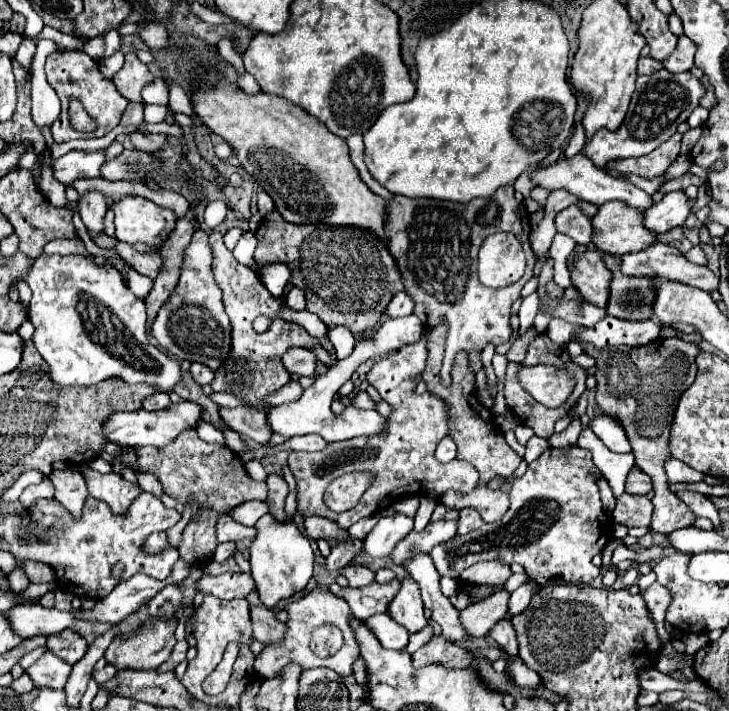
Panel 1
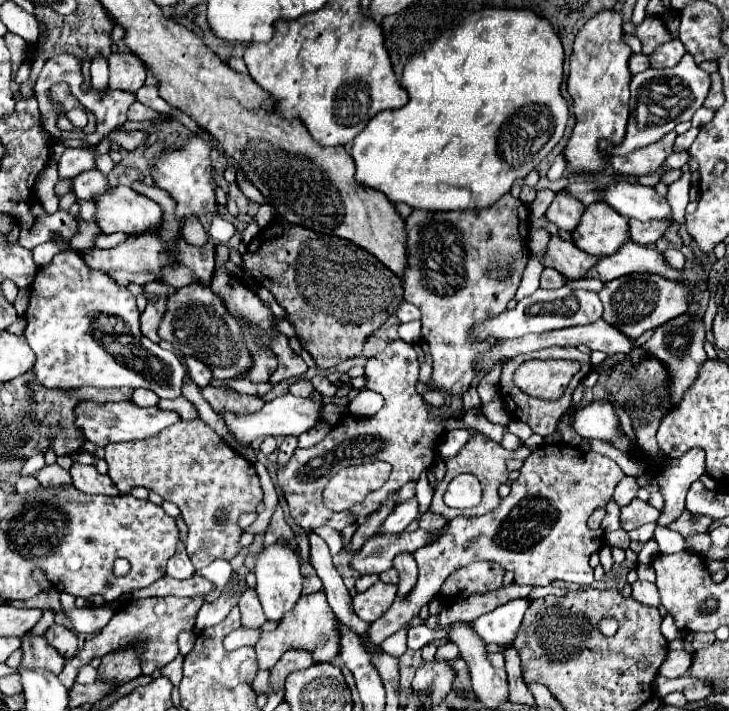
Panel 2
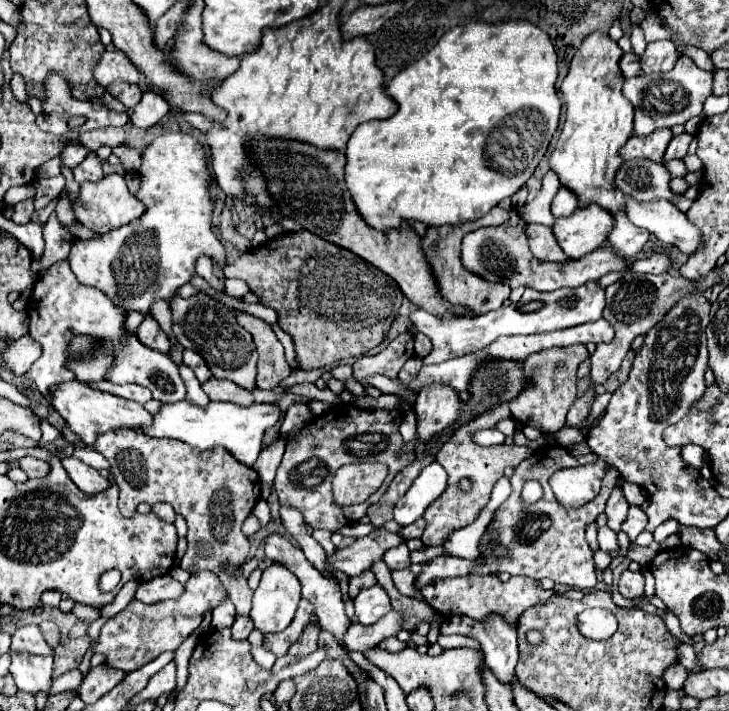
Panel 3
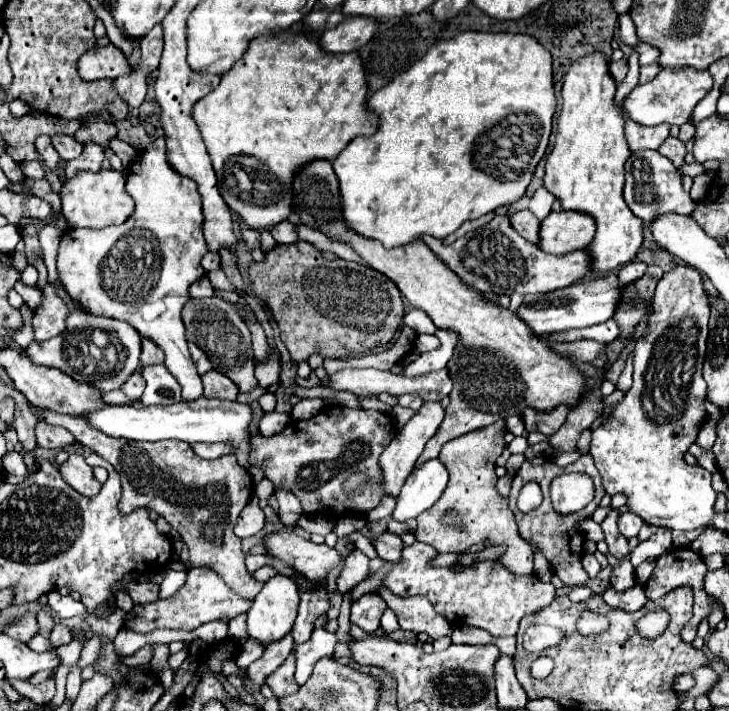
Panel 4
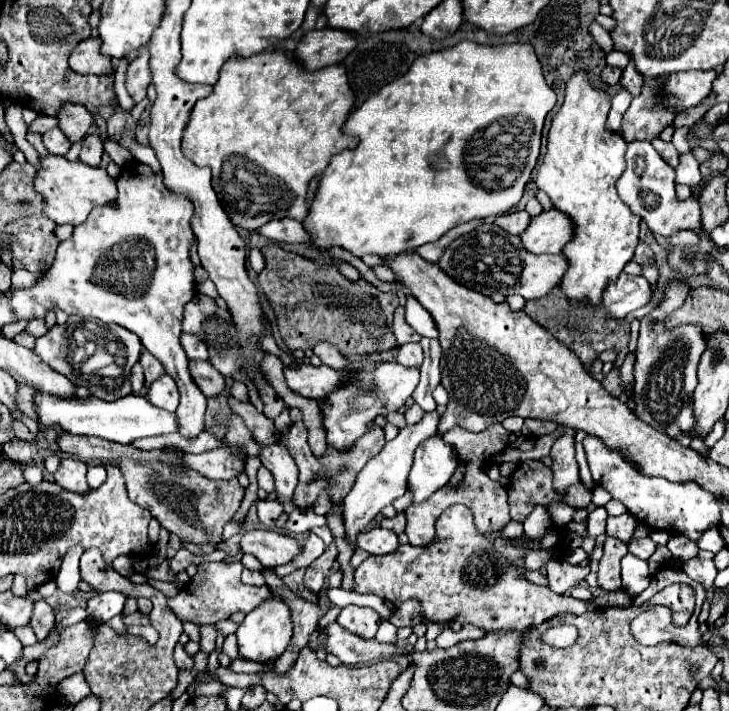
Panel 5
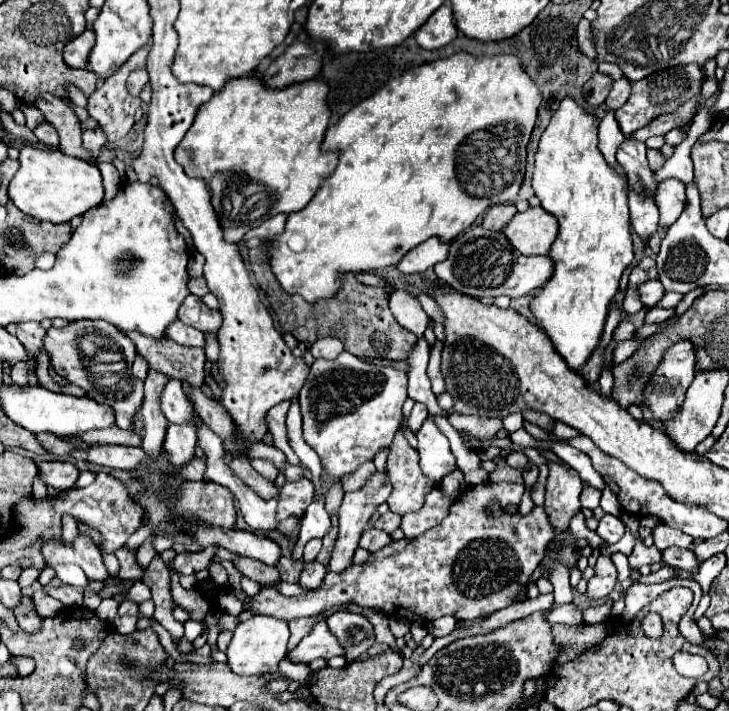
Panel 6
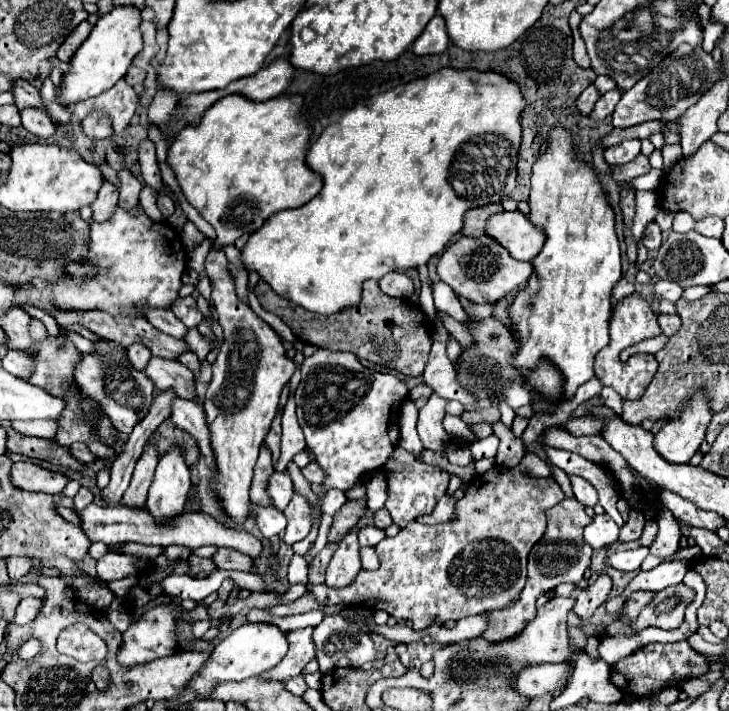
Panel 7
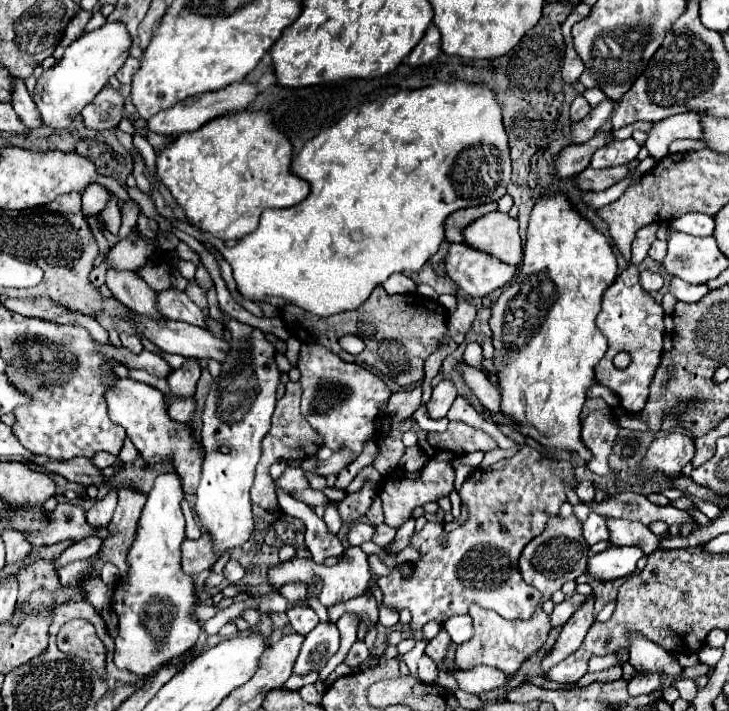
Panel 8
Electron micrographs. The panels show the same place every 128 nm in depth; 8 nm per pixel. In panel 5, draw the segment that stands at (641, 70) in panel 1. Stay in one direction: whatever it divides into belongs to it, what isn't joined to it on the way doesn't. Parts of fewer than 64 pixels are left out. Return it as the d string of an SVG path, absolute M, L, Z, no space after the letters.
M606 66L606 68L602 68L602 72L600 72L600 80L602 80L606 86L616 86L616 84L620 82L620 74L622 74L620 68L610 68L610 66Z

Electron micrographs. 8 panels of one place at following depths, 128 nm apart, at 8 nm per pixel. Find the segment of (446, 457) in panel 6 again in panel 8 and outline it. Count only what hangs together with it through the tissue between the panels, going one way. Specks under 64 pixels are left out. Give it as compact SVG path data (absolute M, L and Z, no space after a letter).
M440 380L434 388L432 388L432 398L426 404L428 406L428 414L432 418L444 418L446 412L450 410L454 398L456 398L456 386L452 384L452 380Z

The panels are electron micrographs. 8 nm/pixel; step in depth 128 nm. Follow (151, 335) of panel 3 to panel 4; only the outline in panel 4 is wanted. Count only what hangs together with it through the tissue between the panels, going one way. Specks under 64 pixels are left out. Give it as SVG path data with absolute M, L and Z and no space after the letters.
M142 340L142 356L140 356L140 366L154 366L154 364L164 364L164 352L156 348L150 340Z

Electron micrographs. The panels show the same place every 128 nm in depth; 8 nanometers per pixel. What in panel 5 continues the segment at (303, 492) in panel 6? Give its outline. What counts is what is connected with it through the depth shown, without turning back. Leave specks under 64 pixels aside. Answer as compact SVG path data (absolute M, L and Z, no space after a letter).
M304 422L292 424L290 430L288 430L288 434L286 434L286 438L280 438L278 442L284 444L284 446L290 450L292 458L296 460L296 464L298 464L298 468L300 468L298 486L296 486L296 490L294 490L294 494L292 494L292 502L294 502L294 506L298 506L298 508L302 508L302 510L312 508L312 502L316 500L316 496L318 496L322 490L328 490L332 500L342 500L342 498L352 490L352 484L354 484L358 472L360 472L360 470L366 466L366 462L368 462L370 458L374 458L374 456L382 450L382 446L386 444L386 440L384 440L384 430L382 430L380 426L376 426L376 428L372 428L372 432L368 432L368 436L360 438L360 444L356 444L356 448L352 448L352 452L348 452L348 456L336 456L336 452L328 452L328 450L326 450L324 458L316 458L316 456L312 454L312 450L310 450L308 442L306 442L306 428L304 428Z

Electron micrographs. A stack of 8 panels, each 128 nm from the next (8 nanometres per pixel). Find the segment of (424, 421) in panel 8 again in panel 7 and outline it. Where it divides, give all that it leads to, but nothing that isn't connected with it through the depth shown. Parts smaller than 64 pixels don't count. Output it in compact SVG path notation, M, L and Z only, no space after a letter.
M446 414L442 421L444 430L448 432L448 436L452 438L452 440L456 440L456 442L464 442L464 444L470 444L470 442L474 442L476 440L476 436L472 434L472 430L462 422L462 420L458 420L458 418L454 418L454 416L450 416L450 414Z

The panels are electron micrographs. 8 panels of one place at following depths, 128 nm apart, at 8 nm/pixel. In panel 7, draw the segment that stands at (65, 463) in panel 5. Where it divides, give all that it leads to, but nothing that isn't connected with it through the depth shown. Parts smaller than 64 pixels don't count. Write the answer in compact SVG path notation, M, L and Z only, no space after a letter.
M26 460L26 462L14 462L12 464L10 482L12 482L12 486L28 490L28 492L60 494L62 488L68 484L68 478Z

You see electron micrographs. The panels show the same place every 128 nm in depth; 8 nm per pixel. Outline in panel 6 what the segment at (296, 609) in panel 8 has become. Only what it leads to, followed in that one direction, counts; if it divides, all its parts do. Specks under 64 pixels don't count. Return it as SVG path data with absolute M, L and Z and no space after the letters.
M342 352L336 360L314 360L306 384L300 390L300 412L302 412L302 434L304 442L320 456L320 494L306 508L302 516L300 536L296 540L292 558L302 558L302 548L312 538L322 538L330 528L330 516L324 508L324 498L334 482L352 474L366 460L390 448L396 430L402 422L402 404L406 396L408 376L402 370L390 366L368 364L350 352Z

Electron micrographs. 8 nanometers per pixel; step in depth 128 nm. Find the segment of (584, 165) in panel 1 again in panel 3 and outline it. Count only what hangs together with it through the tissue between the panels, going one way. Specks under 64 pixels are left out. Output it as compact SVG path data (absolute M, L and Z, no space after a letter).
M626 200L626 204L632 224L648 230L662 244L676 246L688 256L696 254L696 250L704 246L702 232L674 204L668 204L666 200L654 200L652 204L636 204L634 200Z

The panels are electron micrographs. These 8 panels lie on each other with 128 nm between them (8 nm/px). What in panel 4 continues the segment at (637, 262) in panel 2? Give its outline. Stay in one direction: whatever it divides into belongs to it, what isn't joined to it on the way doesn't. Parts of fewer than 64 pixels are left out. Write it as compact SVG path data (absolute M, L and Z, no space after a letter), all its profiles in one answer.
M496 216L486 226L468 232L458 238L454 244L442 244L432 236L424 236L426 246L452 270L460 276L464 284L478 292L492 294L546 294L572 282L578 282L588 274L588 252L576 250L564 256L554 256L542 252L536 244L524 240L510 224L508 216Z

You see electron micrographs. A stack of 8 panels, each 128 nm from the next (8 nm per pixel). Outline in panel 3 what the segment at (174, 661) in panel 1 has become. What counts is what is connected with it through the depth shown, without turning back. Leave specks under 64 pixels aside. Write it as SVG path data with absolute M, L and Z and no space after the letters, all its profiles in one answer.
M196 572L184 586L184 594L176 600L162 600L158 604L142 604L138 600L130 602L120 614L110 618L100 632L100 638L94 646L94 652L105 655L106 663L111 667L132 672L152 662L158 654L166 650L178 650L178 646L194 632L204 614L214 610L226 598L224 586L212 572Z

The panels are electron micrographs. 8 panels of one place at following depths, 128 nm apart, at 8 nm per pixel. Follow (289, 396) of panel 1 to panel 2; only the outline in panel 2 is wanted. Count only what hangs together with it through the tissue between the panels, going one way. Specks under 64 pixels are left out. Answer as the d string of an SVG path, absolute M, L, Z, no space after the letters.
M298 380L290 386L290 394L294 394L294 396L308 398L308 396L312 396L312 392L314 392L314 386L310 380Z

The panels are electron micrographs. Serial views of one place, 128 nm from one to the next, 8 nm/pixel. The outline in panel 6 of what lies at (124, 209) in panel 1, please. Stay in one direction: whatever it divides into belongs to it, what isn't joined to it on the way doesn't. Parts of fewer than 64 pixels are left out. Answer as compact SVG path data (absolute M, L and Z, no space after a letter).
M22 146L18 160L20 168L8 184L8 198L18 210L22 210L28 216L60 224L88 212L90 208L98 206L104 198L100 170L90 162L66 156L60 150L54 152L36 146Z

